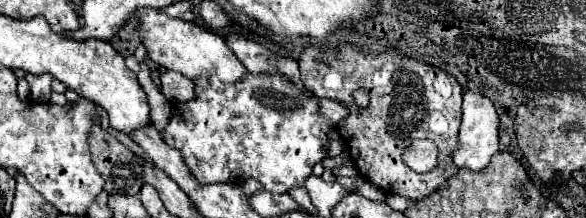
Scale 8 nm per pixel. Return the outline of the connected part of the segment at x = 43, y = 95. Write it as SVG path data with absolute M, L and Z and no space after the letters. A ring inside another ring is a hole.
M26 73L24 79L26 79L28 85L30 85L32 99L34 99L34 101L40 101L40 103L48 103L50 93L52 93L50 83L52 83L54 77L48 75L48 73L44 73L44 75L32 75L32 73Z

